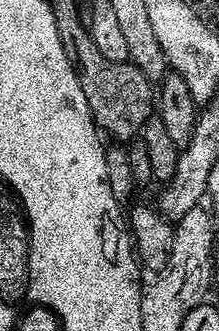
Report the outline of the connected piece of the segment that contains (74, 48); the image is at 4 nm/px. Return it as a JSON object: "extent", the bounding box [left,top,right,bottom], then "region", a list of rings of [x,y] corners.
{"extent":[59,28,155,143],"region":[[[62,28],[59,45],[65,50],[66,57],[75,63],[77,78],[83,87],[83,95],[87,95],[98,130],[105,135],[110,133],[113,139],[121,143],[136,138],[155,109],[155,89],[151,82],[131,63],[103,59],[95,43],[87,35],[83,36],[82,30],[80,33],[77,29]]]}

